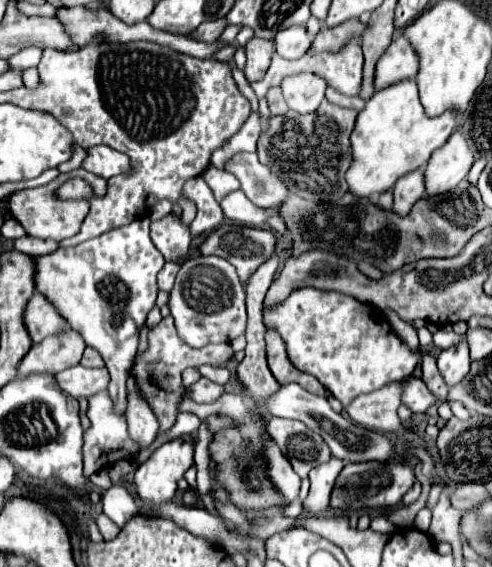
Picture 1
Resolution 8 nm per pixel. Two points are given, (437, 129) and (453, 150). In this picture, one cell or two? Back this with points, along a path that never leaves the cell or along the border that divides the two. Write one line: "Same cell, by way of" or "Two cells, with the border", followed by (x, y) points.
Two cells, with the border (423, 168), (428, 164), (430, 157), (442, 145), (445, 145), (450, 135), (459, 128)

